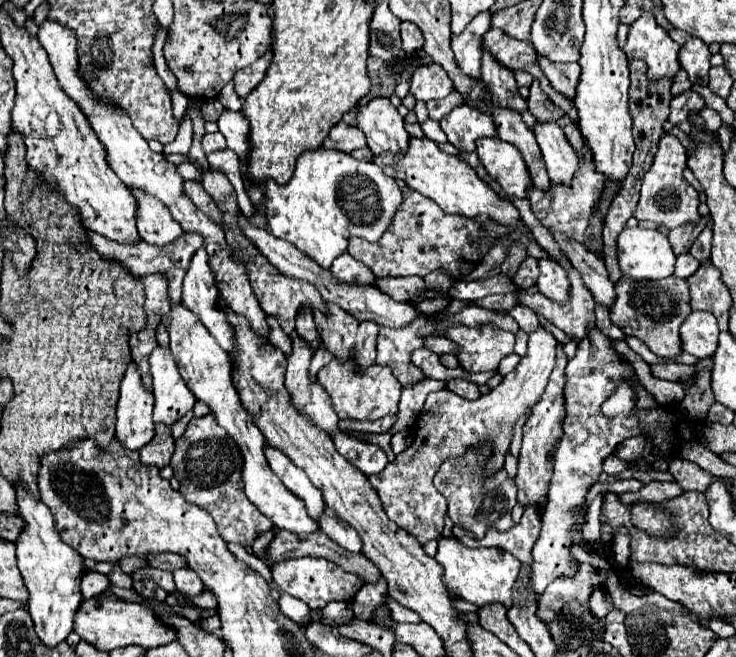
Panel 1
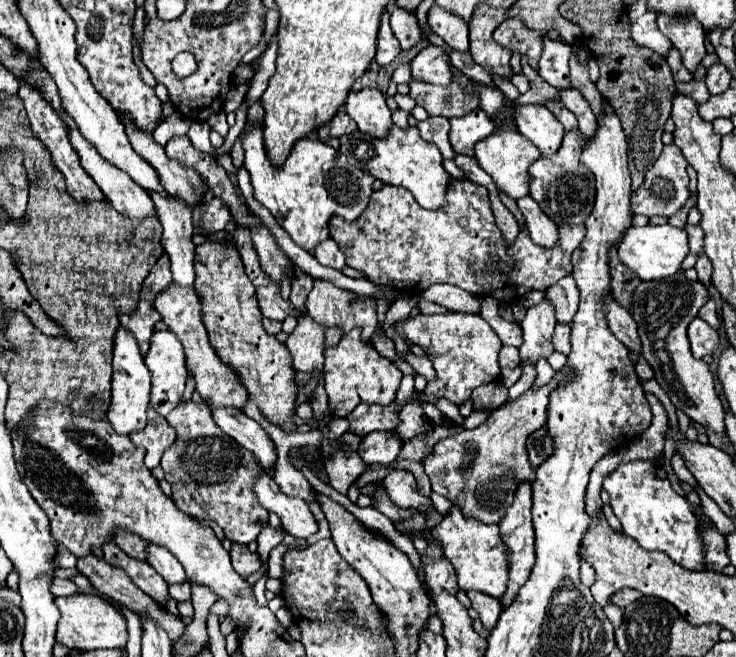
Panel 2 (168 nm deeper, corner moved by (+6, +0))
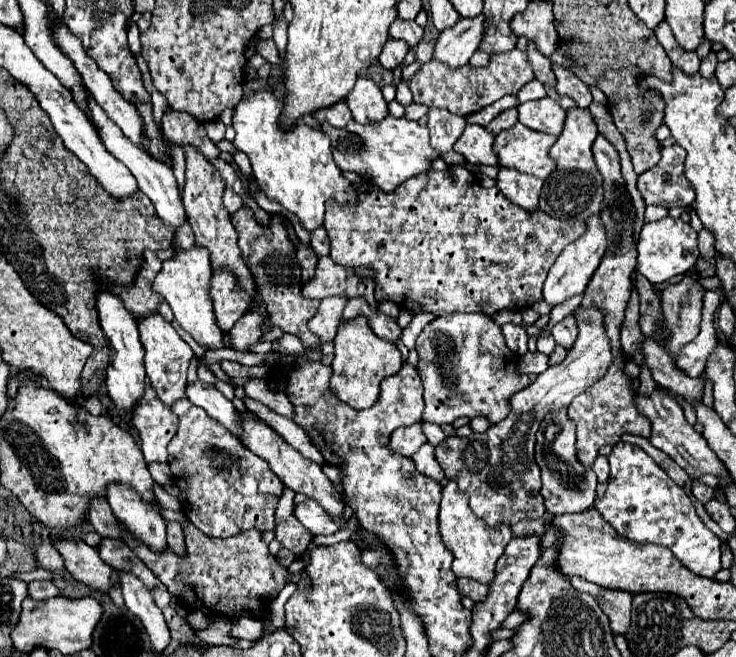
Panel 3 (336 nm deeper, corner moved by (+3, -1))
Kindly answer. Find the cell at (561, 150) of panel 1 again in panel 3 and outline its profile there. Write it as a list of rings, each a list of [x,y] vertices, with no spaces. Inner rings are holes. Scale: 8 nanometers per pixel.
[[[551,97],[527,101],[519,105],[517,111],[519,111],[519,121],[535,131],[551,133],[555,137],[559,137],[559,133],[563,131],[565,111],[557,101],[551,101]]]

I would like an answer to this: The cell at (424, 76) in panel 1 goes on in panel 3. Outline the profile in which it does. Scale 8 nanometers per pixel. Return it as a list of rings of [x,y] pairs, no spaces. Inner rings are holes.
[[[483,13],[473,19],[459,19],[457,25],[441,31],[435,45],[435,59],[445,61],[451,67],[461,67],[477,51],[481,39],[483,39]]]

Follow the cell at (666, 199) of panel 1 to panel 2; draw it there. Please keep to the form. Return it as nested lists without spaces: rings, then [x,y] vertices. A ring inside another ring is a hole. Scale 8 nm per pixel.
[[[676,144],[664,146],[662,152],[660,152],[660,158],[646,172],[642,186],[632,196],[632,214],[634,216],[644,214],[648,218],[652,218],[652,216],[664,216],[664,218],[674,216],[686,204],[686,200],[690,198],[686,166],[688,166],[688,162],[684,160],[684,156],[682,156],[682,152],[680,152],[680,148]]]

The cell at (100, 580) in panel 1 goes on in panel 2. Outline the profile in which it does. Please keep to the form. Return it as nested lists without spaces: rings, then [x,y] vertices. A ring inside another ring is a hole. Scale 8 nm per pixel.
[[[56,578],[52,582],[52,594],[56,594],[56,596],[72,596],[76,592],[78,592],[78,586],[72,580],[60,580],[60,578]]]

